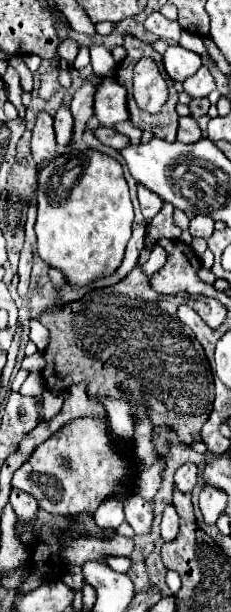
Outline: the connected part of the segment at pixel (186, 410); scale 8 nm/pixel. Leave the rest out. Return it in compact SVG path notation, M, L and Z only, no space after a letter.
M137 266L137 268L133 268L133 270L129 272L127 278L123 278L119 284L115 284L115 286L111 286L111 288L91 290L91 292L85 294L85 298L79 300L79 302L73 302L73 304L65 306L65 308L59 308L59 310L45 312L45 314L39 318L39 322L41 322L41 324L49 330L49 334L51 334L49 346L47 346L45 352L43 352L43 356L45 356L45 360L47 360L47 368L43 370L43 378L45 378L47 388L67 390L67 380L69 380L69 384L87 382L87 394L91 394L91 396L93 396L93 394L109 394L109 396L113 396L113 398L125 400L125 398L119 396L119 392L117 392L117 386L119 386L119 384L125 384L127 390L131 392L131 396L133 396L135 400L141 400L141 402L147 406L149 416L153 418L153 424L155 424L155 426L159 426L159 424L171 426L171 428L177 432L179 440L185 442L185 444L201 442L201 426L207 422L209 410L213 410L213 398L215 398L215 392L213 392L213 374L211 374L211 366L209 366L209 360L207 360L207 356L205 356L205 350L203 350L201 344L191 336L191 330L189 330L185 324L181 324L179 318L177 318L177 308L179 308L181 304L187 304L187 306L189 306L189 296L187 296L187 294L175 294L175 296L157 294L157 292L149 286L149 278L147 278L147 276L141 272L141 268Z

